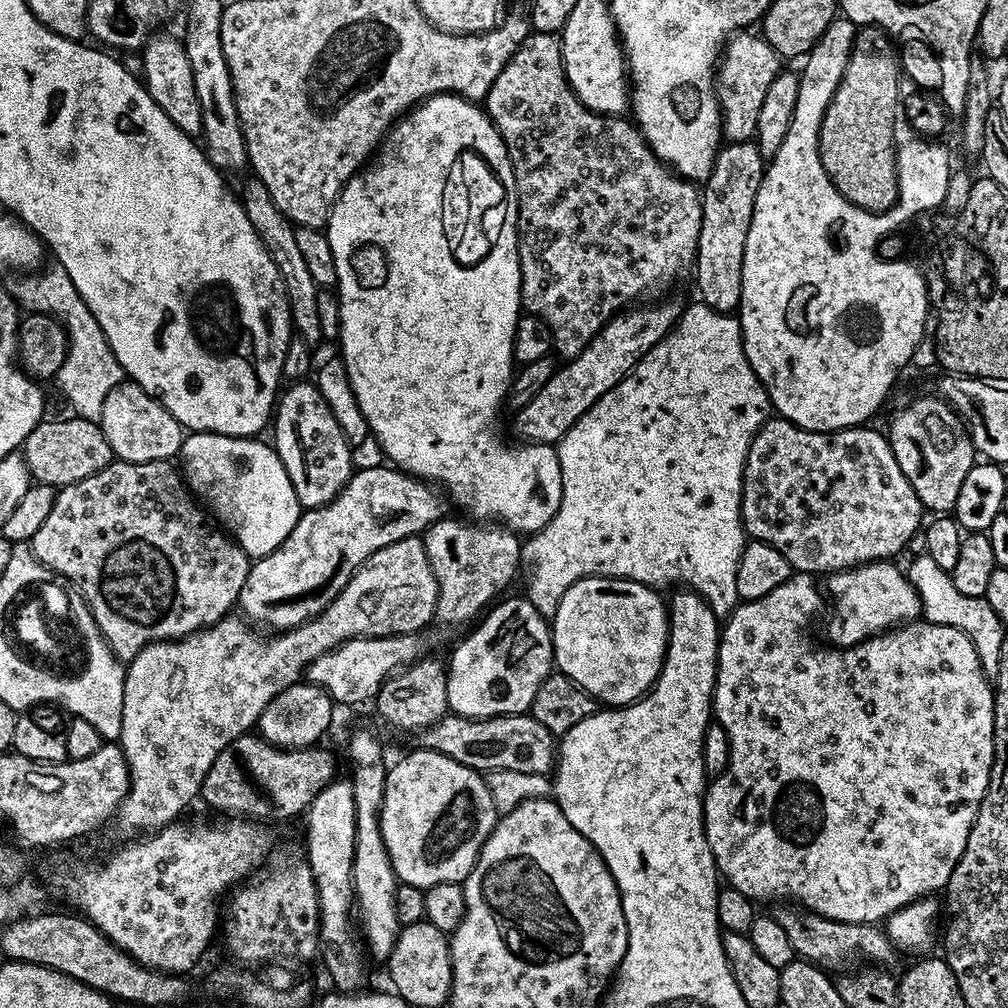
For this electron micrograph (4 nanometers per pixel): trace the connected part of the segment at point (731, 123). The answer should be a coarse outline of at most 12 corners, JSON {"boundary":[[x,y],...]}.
{"boundary":[[741,30],[716,69],[722,136],[752,140],[782,57]]}

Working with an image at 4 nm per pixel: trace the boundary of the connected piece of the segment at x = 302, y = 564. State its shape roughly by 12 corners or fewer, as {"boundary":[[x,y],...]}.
{"boundary":[[395,466],[353,471],[251,561],[238,608],[321,616],[378,550],[445,519]]}

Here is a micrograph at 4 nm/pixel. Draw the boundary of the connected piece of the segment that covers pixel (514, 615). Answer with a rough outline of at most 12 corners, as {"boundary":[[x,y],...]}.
{"boundary":[[507,597],[448,660],[457,716],[525,713],[554,666],[549,621]]}

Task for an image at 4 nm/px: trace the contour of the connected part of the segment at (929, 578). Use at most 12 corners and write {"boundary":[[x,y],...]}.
{"boundary":[[927,554],[906,572],[923,619],[966,633],[996,677],[1005,621]]}

